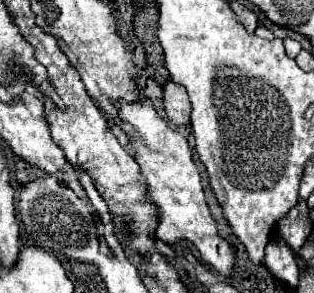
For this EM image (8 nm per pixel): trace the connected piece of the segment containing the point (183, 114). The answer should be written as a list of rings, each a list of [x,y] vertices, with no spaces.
[[[167,81],[163,87],[163,103],[165,111],[171,123],[175,125],[189,125],[189,115],[191,115],[191,101],[183,85],[177,85],[173,81]]]

